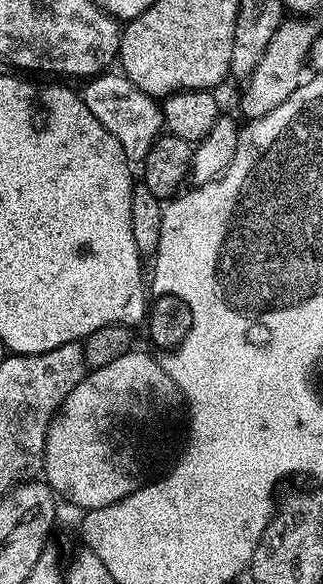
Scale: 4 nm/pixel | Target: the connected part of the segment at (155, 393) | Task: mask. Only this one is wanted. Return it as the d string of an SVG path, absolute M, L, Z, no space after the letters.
M132 351L121 355L121 359L116 359L114 363L109 363L109 367L90 370L81 383L69 391L63 406L52 417L51 426L47 428L42 468L47 484L60 498L68 497L82 511L109 507L130 493L137 492L145 481L143 472L147 469L151 444L163 420L180 401L181 394L171 376L163 370L158 360L154 361L147 353Z

